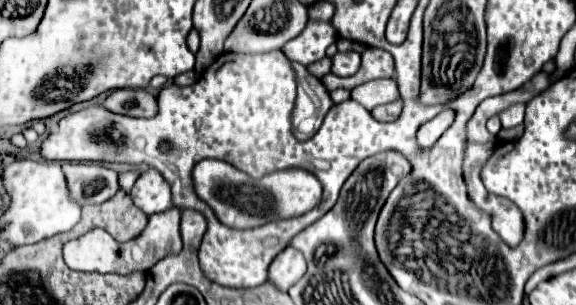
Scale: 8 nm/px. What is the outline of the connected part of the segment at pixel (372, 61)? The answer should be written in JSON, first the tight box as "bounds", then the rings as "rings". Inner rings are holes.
{"bounds":[322,48,394,92],"rings":[[[366,48],[362,54],[362,66],[354,76],[340,78],[334,74],[326,74],[322,78],[322,84],[332,92],[338,88],[354,90],[356,86],[376,80],[376,78],[394,78],[394,58],[390,52],[380,50],[380,48]]]}

